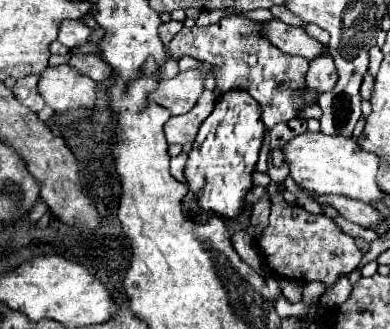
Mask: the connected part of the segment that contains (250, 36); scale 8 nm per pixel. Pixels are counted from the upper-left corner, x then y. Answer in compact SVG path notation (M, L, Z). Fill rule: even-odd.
M223 16L213 26L183 28L173 42L169 42L167 56L175 60L181 56L193 56L215 66L215 94L225 90L241 88L247 90L261 104L261 120L271 130L279 122L289 122L295 118L297 106L301 106L299 94L305 88L307 60L301 56L287 56L273 48L259 34L259 24L245 16Z

